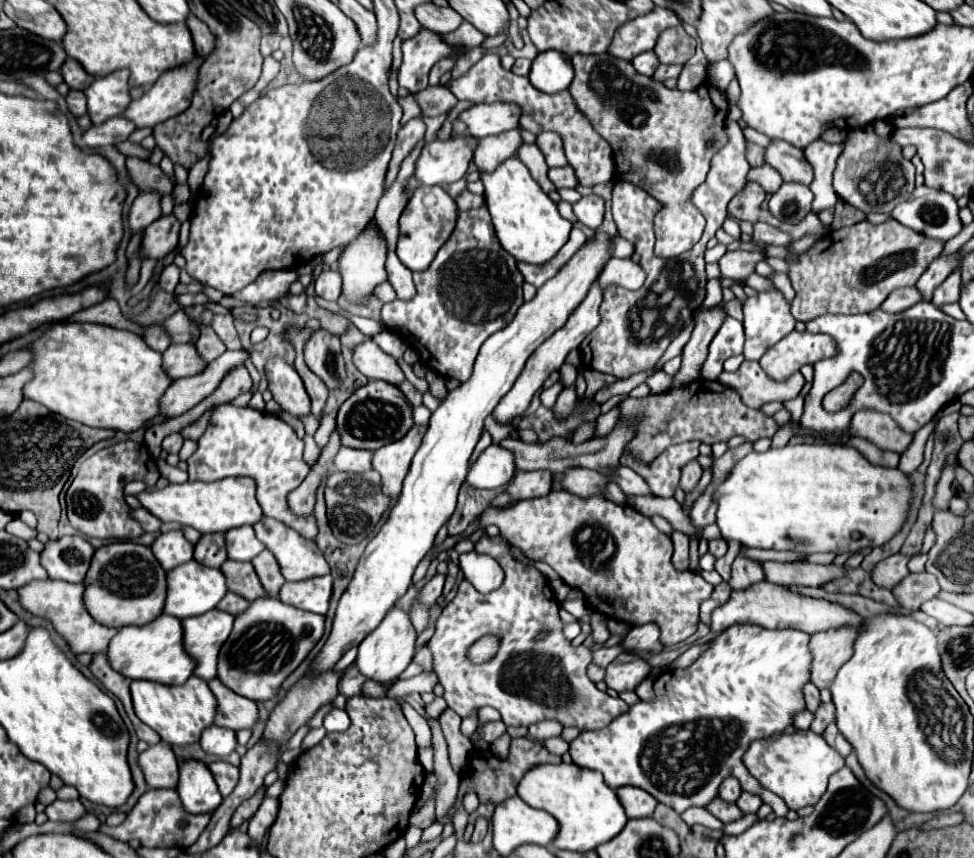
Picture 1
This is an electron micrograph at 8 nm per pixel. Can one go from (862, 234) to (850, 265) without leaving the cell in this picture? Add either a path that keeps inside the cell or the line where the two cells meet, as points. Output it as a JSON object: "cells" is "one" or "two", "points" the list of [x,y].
{"cells":"one","points":[[859,261]]}

